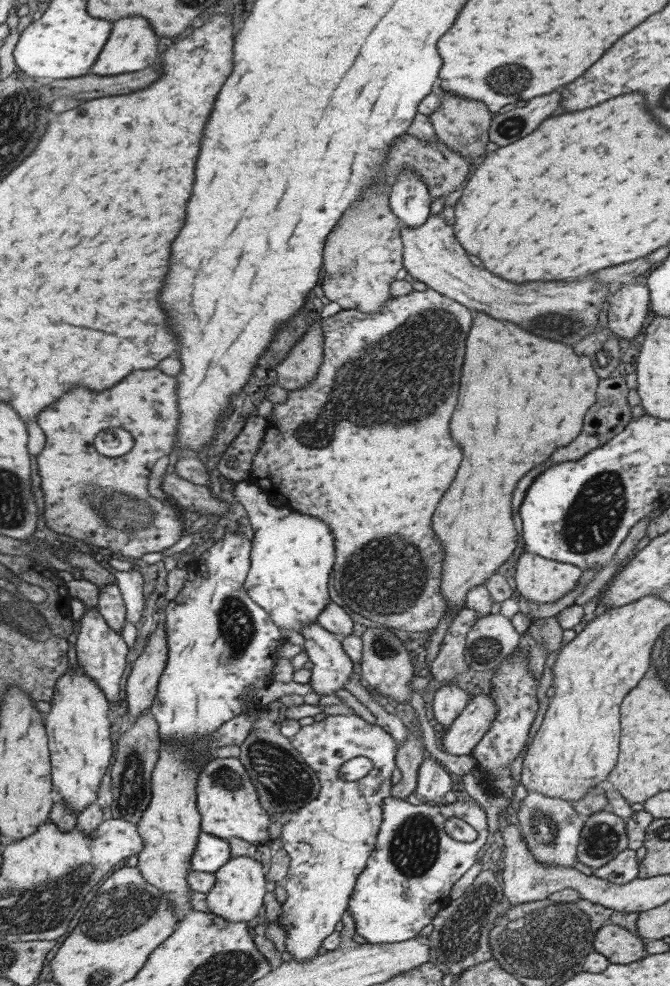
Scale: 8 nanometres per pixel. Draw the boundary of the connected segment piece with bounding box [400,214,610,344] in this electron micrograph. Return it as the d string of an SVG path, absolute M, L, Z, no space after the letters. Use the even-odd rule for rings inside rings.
M440 214L430 215L418 228L403 226L400 236L403 242L403 268L412 278L473 312L480 310L498 320L516 322L524 330L556 342L562 340L564 344L576 344L599 326L598 313L610 294L608 286L586 278L536 284L512 284L500 280L488 270L478 270L468 260L454 233L452 223L448 224Z

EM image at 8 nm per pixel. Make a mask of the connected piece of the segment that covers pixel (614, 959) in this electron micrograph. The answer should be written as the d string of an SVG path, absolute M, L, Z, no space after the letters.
M611 923L595 932L593 950L603 954L612 964L630 964L646 956L645 944L639 935Z

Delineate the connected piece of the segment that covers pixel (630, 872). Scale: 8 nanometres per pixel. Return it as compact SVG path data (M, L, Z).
M624 849L619 852L608 864L593 869L592 874L609 881L614 885L623 886L638 878L639 860L634 849Z

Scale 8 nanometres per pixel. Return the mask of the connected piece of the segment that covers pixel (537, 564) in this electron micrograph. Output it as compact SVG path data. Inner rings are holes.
M528 552L520 555L515 567L519 598L538 604L556 602L574 590L583 573L575 564L556 562Z

